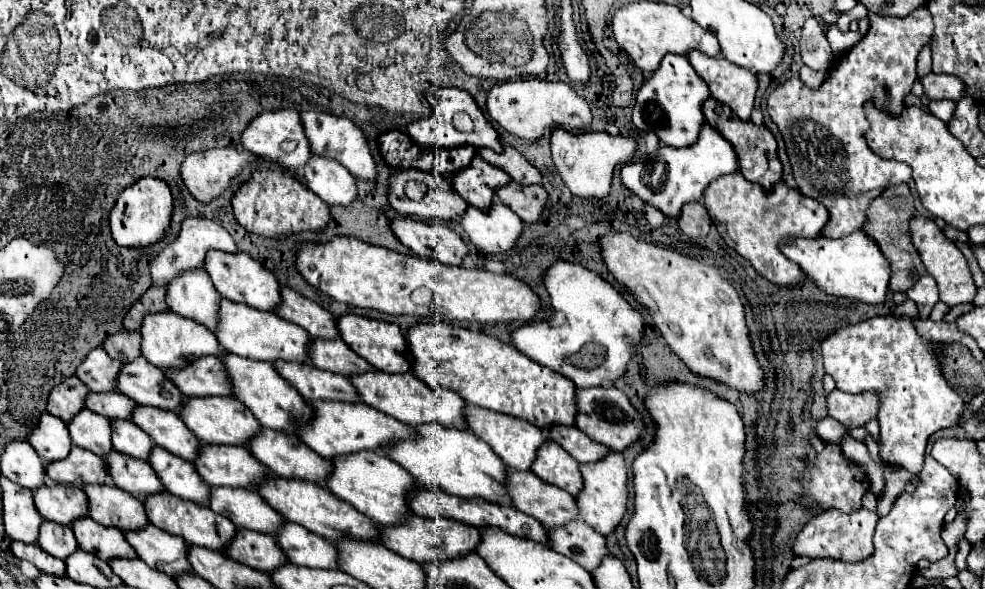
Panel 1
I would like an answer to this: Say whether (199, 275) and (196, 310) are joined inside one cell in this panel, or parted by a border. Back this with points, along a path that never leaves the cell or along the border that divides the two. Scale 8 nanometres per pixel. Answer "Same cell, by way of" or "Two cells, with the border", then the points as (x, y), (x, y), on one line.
Same cell, by way of (193, 293)

